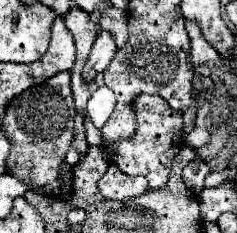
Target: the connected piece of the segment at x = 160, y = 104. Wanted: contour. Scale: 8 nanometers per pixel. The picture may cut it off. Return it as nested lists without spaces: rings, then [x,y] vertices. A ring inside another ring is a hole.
[[[141,95],[133,103],[135,115],[137,115],[137,131],[133,137],[113,143],[113,145],[103,145],[105,155],[109,161],[115,161],[123,173],[129,175],[145,175],[149,179],[151,189],[159,189],[167,183],[171,163],[179,149],[183,147],[183,119],[181,113],[171,109],[167,101],[155,95]]]

